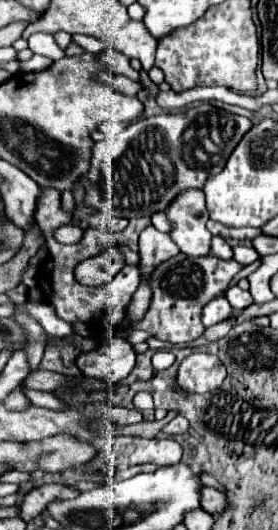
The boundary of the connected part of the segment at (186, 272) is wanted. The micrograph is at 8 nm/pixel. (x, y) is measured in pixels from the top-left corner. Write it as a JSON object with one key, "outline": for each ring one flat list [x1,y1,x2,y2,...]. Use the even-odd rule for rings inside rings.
{"outline":[[179,252,171,260,161,262,149,276,151,286,151,304,147,312,143,314,143,320,133,320,135,330,151,332,155,338,171,342,171,344,183,344,193,342,199,338,205,330,201,324,201,308,207,304,207,300,213,300,215,296,223,294,223,290,231,284,231,280,243,270,243,264,237,260,221,260,213,254,207,256,187,256],[205,270,205,274,203,274],[205,276,205,278,203,278]]}

